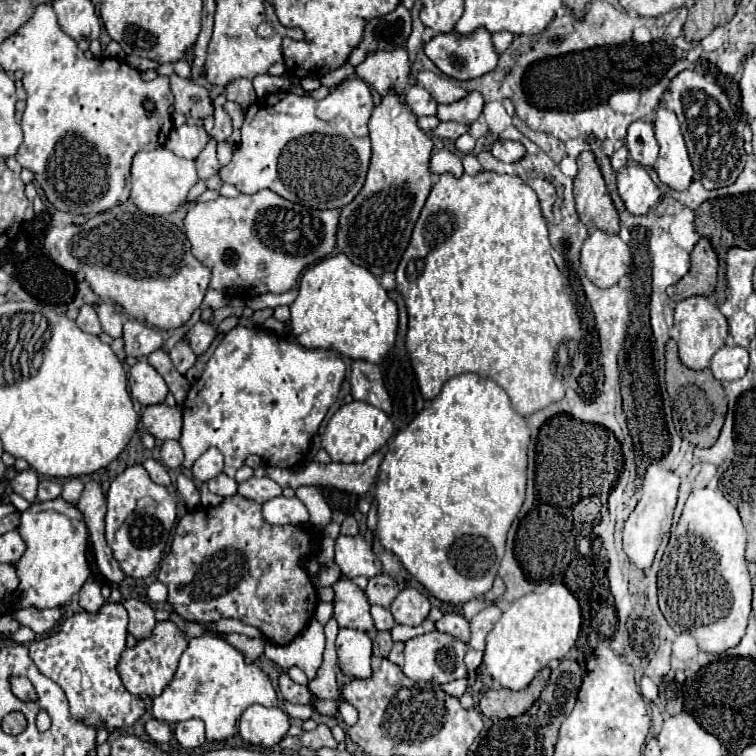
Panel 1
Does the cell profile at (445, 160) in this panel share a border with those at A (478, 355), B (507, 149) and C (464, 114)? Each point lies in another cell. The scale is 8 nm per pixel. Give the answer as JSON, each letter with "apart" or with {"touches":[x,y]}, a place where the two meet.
{"A":{"touches":[451,174]},"B":"apart","C":"apart"}

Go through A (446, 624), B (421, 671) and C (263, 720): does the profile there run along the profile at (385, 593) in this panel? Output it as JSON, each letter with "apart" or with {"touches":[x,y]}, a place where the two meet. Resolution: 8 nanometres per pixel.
{"A":"apart","B":"apart","C":"apart"}

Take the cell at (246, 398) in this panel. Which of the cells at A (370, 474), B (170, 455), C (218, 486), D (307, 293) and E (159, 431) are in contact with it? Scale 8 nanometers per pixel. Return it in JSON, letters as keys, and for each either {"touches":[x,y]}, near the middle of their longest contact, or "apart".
{"A":{"touches":[281,467]},"B":{"touches":[183,453]},"C":{"touches":[227,475]},"D":{"touches":[320,348]},"E":{"touches":[182,423]}}

